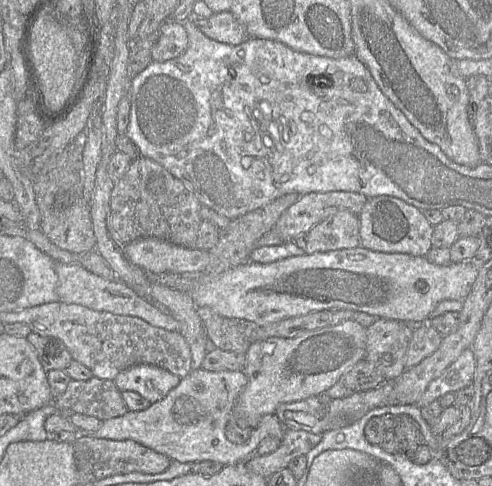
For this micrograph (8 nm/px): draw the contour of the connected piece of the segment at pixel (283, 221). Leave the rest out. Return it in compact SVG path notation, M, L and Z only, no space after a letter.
M310 192L302 195L280 216L272 229L284 242L293 241L340 210L359 215L368 198L357 192Z

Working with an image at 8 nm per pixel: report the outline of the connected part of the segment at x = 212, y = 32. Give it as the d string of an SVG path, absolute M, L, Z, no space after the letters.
M232 12L214 13L209 18L191 17L197 28L207 37L230 45L239 45L250 36Z

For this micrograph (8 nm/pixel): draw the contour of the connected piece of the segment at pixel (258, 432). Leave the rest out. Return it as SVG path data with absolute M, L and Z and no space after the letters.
M203 368L193 369L162 400L151 404L146 410L128 411L122 416L104 420L94 432L80 431L68 417L59 412L48 416L44 427L48 434L65 430L95 438L133 440L166 455L171 461L181 463L214 461L224 466L242 464L255 454L262 440L268 437L263 422L259 421L251 437L244 443L234 444L226 438L225 429L247 381L243 371L212 372Z

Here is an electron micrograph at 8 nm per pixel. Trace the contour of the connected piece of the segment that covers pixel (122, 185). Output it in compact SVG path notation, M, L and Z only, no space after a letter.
M139 156L131 161L124 176L114 184L110 195L111 226L117 238L127 244L139 238L154 237L179 246L194 248L202 218L201 203L184 184L152 159Z

